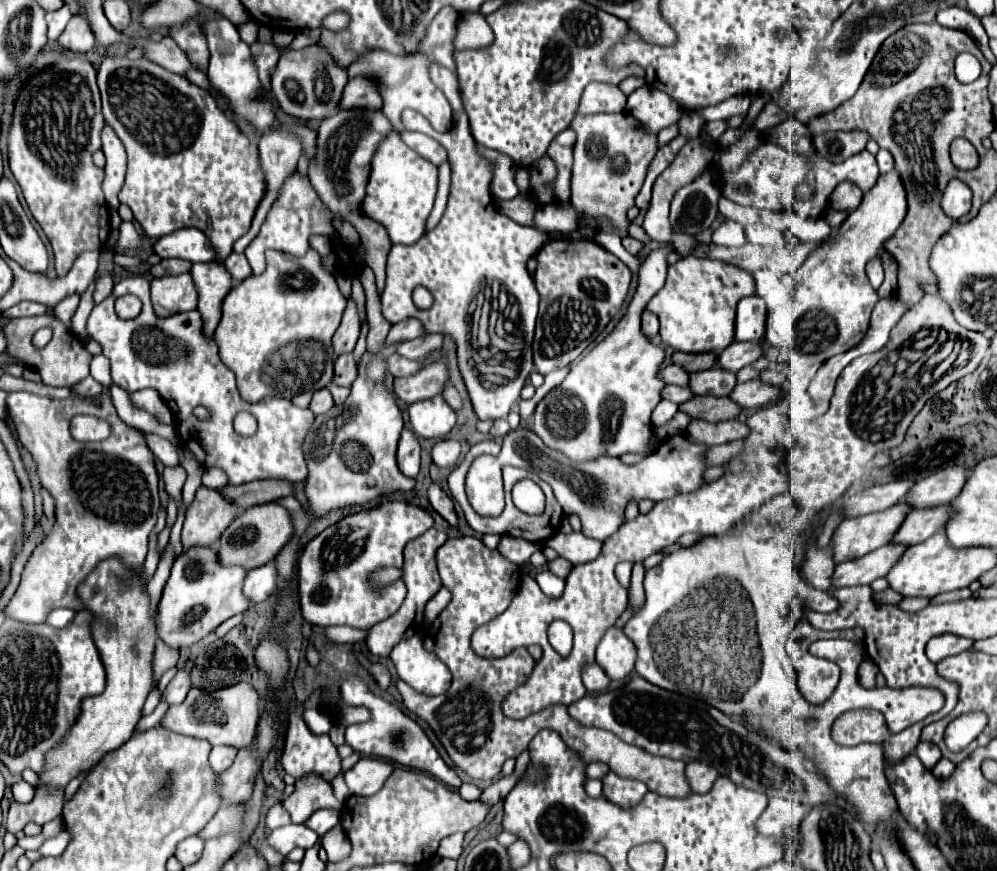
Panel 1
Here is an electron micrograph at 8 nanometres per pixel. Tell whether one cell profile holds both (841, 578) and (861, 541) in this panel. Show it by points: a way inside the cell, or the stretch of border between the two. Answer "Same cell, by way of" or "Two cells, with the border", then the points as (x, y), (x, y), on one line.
Two cells, with the border (836, 564), (861, 558), (861, 556), (865, 556), (865, 554), (893, 541)

